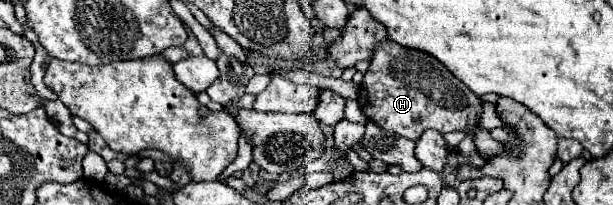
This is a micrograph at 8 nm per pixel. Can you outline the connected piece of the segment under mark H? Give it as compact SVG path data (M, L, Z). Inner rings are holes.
M391 40L375 46L371 66L365 72L357 100L371 122L413 142L419 140L421 132L427 128L433 128L441 134L461 130L473 136L477 152L487 154L489 158L495 158L509 150L509 146L493 140L489 132L483 132L483 128L479 128L483 112L479 96L469 92L469 88L461 84L461 80L457 80L453 74L449 74L447 68L433 56L401 48Z

